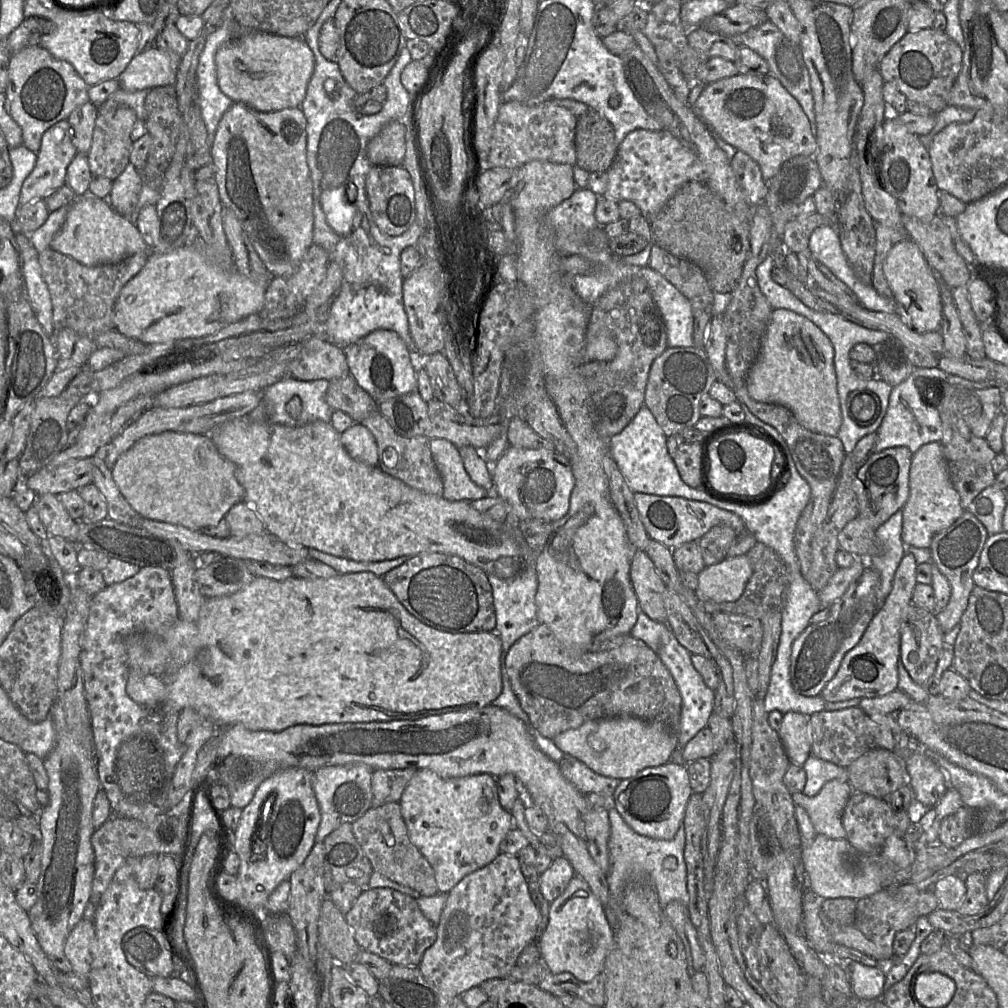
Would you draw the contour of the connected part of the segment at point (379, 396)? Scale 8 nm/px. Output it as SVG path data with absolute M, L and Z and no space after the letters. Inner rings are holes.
M378 329L342 348L347 358L349 373L378 404L417 391L417 372L411 361L411 353L396 332Z

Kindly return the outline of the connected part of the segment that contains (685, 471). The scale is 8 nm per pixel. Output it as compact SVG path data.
M678 435L667 437L666 447L683 482L691 488L703 489L702 444L686 443Z

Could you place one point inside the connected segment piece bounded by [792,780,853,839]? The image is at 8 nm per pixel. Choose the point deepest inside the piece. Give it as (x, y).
(826, 809)

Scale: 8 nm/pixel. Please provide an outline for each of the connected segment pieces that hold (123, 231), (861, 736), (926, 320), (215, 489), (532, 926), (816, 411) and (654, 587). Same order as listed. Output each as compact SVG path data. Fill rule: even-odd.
M91 194L77 196L69 205L65 222L53 237L50 248L86 266L118 263L135 253L149 251L131 217L116 212L107 199Z
M860 707L819 711L810 716L810 726L813 755L845 768L872 749L895 750L892 730L885 724L874 721Z
M910 238L894 245L888 252L883 271L896 303L895 313L912 331L924 334L940 331L943 305L939 280L916 242Z
M165 431L147 435L122 452L111 471L121 494L139 515L192 530L216 525L231 507L244 501L244 489L237 479L233 462L220 454L207 434Z
M499 853L486 866L462 878L448 893L436 924L436 940L425 950L419 969L446 995L461 996L486 980L505 978L524 947L537 942L538 911L517 856Z
M786 309L772 311L759 354L748 372L746 386L753 400L788 408L803 428L821 435L838 435L842 417L833 345L807 318Z
M636 549L633 553L629 576L639 611L644 612L652 620L666 624L664 593L667 588L652 560L644 551Z

